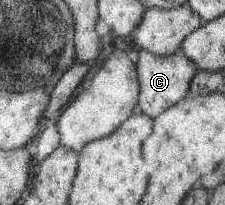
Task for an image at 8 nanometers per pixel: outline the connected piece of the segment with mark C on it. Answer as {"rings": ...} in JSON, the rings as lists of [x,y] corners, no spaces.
{"rings":[[[144,49],[137,50],[137,53],[138,60],[135,67],[137,70],[139,95],[137,96],[138,102],[136,107],[137,111],[153,119],[175,102],[188,96],[190,81],[197,73],[198,68],[192,61],[180,54],[180,50],[176,50],[176,54],[172,53],[165,57],[153,55]]]}

